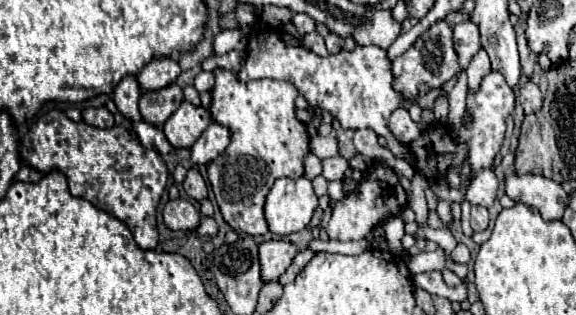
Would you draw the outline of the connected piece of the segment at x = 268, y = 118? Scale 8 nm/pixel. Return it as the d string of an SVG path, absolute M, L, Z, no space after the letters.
M216 69L216 85L212 91L210 115L214 123L230 127L230 145L208 165L208 181L216 195L216 203L224 221L250 237L268 231L264 219L264 199L278 177L298 179L304 175L304 155L310 151L308 127L296 117L294 101L298 89L278 79L256 79L248 83L236 81L236 73Z

